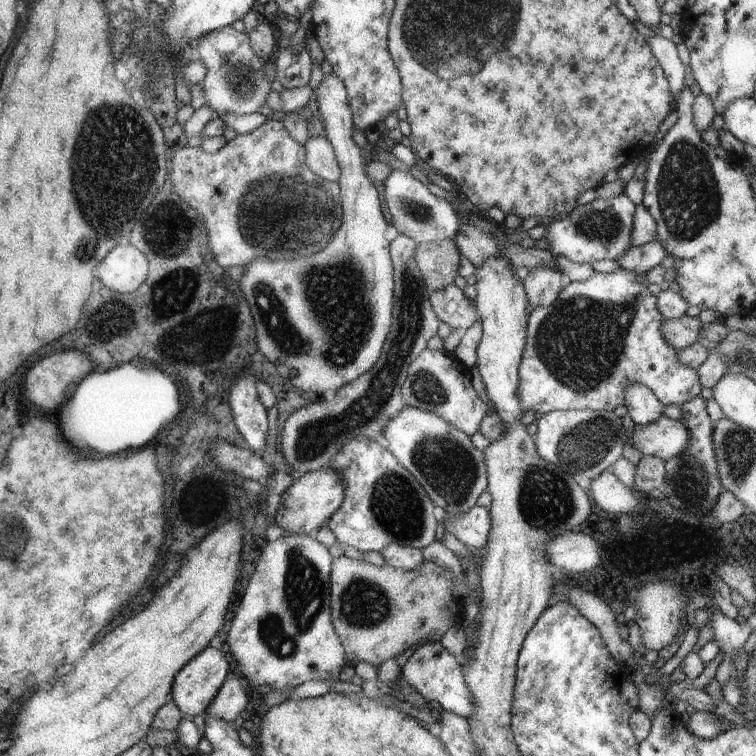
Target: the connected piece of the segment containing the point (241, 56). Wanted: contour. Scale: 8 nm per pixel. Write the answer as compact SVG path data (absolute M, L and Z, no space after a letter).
M231 25L228 28L212 30L202 36L198 43L198 54L208 74L204 78L204 96L206 106L210 106L216 114L235 112L236 114L260 113L270 94L270 80L266 78L266 60L260 58L252 46L248 44L248 36L236 32Z

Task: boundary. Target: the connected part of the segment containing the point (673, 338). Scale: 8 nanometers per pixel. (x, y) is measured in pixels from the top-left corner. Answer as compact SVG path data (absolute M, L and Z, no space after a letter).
M684 315L677 319L665 319L660 332L663 332L663 339L668 341L676 350L682 350L698 343L702 323L699 318L688 318Z

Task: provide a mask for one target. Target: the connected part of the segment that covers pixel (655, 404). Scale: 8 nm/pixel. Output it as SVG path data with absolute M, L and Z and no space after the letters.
M628 382L624 388L624 405L636 425L656 422L664 412L664 404L656 398L654 392L638 382Z

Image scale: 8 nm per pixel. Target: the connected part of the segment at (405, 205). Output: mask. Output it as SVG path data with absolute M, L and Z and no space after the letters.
M394 170L384 182L384 198L394 226L414 242L438 242L453 239L459 231L460 216L446 199L434 195L424 178L415 172Z

